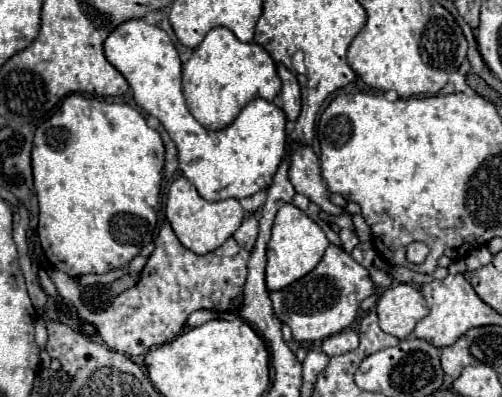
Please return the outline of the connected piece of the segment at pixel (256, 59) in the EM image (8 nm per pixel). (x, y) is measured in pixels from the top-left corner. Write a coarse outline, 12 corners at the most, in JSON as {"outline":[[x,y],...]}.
{"outline":[[214,27],[182,65],[194,119],[222,129],[282,81],[260,45]]}

